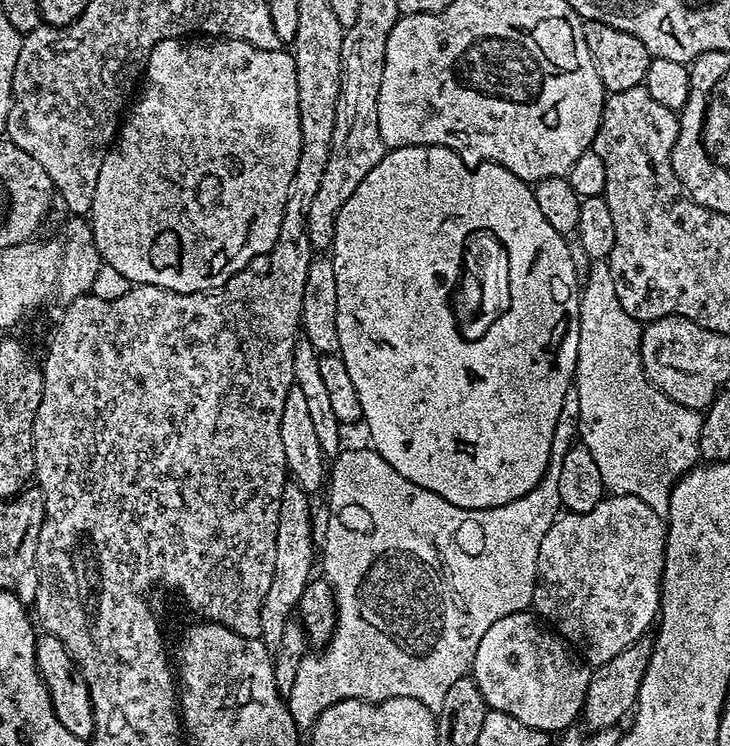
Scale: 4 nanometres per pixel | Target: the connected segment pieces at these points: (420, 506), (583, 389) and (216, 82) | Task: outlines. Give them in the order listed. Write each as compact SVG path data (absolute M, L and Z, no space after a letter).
M345 447L335 456L330 464L330 475L326 480L326 493L328 492L328 500L326 507L329 512L329 522L327 523L326 542L322 549L322 560L324 556L324 572L323 579L328 581L332 587L332 594L336 597L336 628L332 631L332 639L323 645L322 650L317 656L312 654L305 655L304 661L298 666L298 674L294 677L294 690L290 690L290 694L286 698L288 708L292 711L292 717L295 718L297 725L301 729L308 730L315 725L320 716L325 712L331 704L336 704L339 700L389 700L390 698L414 698L418 702L422 702L422 706L429 708L434 714L439 713L450 686L454 682L469 675L472 663L474 662L474 654L478 650L478 642L482 642L482 634L486 634L486 630L490 630L490 626L494 626L494 622L498 622L498 618L506 618L506 614L514 614L515 612L529 611L532 603L532 591L536 585L536 571L538 570L538 546L542 546L542 538L546 538L546 530L550 530L550 526L561 515L562 509L560 499L558 498L558 478L555 474L545 475L540 481L540 485L534 490L530 490L530 494L526 494L522 498L518 498L514 502L506 502L506 506L494 506L493 508L483 508L482 510L470 510L462 506L454 506L454 502L446 502L446 498L438 498L438 494L434 494L430 490L422 490L422 486L414 486L414 482L410 482L406 478L402 478L402 474L398 474L398 470L394 470L394 466L390 466L390 462L386 462L386 458L382 458L371 447L365 448L348 448Z
M593 260L587 266L589 267L588 273L583 273L580 289L580 333L578 334L578 358L576 359L576 375L574 377L574 400L576 396L576 412L580 415L579 443L586 450L590 450L590 455L598 466L598 474L602 474L604 487L611 495L636 496L642 502L646 502L646 506L650 506L650 510L654 510L659 516L667 517L672 488L690 469L697 467L700 460L700 431L704 417L697 409L687 408L674 402L648 381L648 375L644 372L640 357L641 321L630 318L630 314L626 314L626 310L622 310L622 302L618 302L618 293L614 290L614 277L610 274L607 260Z
M177 38L158 42L158 46L150 50L144 65L142 87L123 117L115 141L102 162L102 170L98 170L98 187L94 190L90 223L101 261L107 267L109 264L122 279L129 280L127 283L132 286L153 284L171 292L212 292L221 288L234 278L234 274L245 271L251 260L271 253L274 242L278 242L282 210L286 210L286 194L290 194L290 182L294 178L294 170L298 170L301 150L298 74L291 51L258 50L258 46L250 46L244 40L227 38Z

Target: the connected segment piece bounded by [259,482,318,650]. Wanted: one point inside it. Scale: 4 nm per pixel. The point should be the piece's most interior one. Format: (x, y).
(294, 550)

